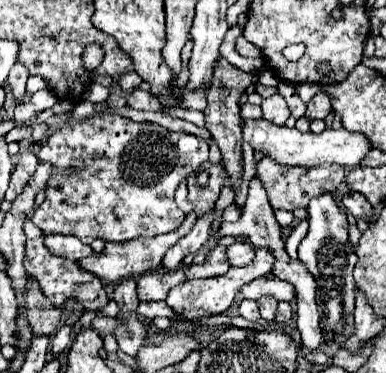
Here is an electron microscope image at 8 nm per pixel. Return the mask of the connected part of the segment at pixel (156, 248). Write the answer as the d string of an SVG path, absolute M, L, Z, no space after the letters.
M189 214L189 216L185 218L185 222L183 222L175 232L161 234L161 236L153 236L153 238L135 238L135 240L131 240L131 242L107 242L107 244L105 244L105 250L103 250L101 254L93 254L93 256L89 256L89 258L81 258L77 264L79 264L83 270L95 274L97 278L101 278L101 280L105 280L105 282L113 282L113 284L115 284L115 282L121 282L121 280L125 280L125 278L131 278L131 276L143 276L145 272L159 268L159 264L161 264L165 252L167 252L179 238L183 238L185 234L189 234L193 224L195 224L195 214Z

